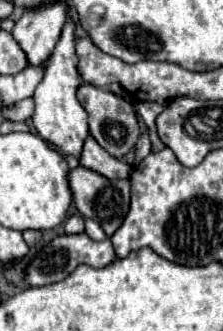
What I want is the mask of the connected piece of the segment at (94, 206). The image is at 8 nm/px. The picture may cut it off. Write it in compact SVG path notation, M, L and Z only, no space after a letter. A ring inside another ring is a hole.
M79 166L69 172L69 186L71 186L73 200L81 216L91 218L91 220L95 220L97 216L103 232L111 238L111 234L115 234L115 230L119 230L119 226L123 224L123 218L127 216L127 210L129 210L129 196L131 196L129 180L109 180L93 170Z

